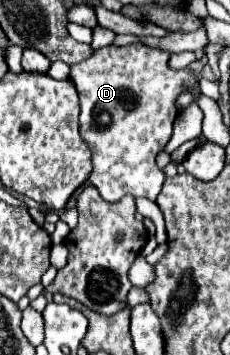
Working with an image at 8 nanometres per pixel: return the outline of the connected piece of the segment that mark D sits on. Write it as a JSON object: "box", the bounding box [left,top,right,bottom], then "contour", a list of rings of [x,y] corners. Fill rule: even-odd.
{"box":[70,42,208,202],"contour":[[[136,42],[136,44],[120,46],[120,48],[116,48],[116,46],[100,48],[100,50],[96,50],[90,58],[86,58],[86,60],[82,60],[82,62],[78,62],[78,64],[72,66],[70,78],[74,80],[74,84],[76,84],[76,88],[78,88],[80,108],[82,108],[82,112],[80,112],[80,134],[82,134],[82,138],[88,142],[88,146],[90,146],[90,150],[92,150],[92,156],[94,156],[94,170],[92,170],[92,174],[90,174],[90,184],[96,186],[98,192],[100,192],[100,196],[102,196],[104,200],[108,200],[108,202],[118,202],[118,200],[124,198],[126,194],[130,194],[130,196],[134,196],[134,198],[144,196],[144,198],[148,198],[148,200],[156,200],[156,196],[158,196],[160,190],[162,190],[162,184],[164,184],[166,174],[162,172],[162,168],[158,168],[156,156],[166,148],[168,140],[172,138],[172,124],[174,124],[176,114],[178,114],[178,112],[176,112],[176,98],[178,98],[186,88],[191,92],[199,85],[201,73],[208,60],[207,55],[204,54],[203,59],[194,61],[188,67],[184,68],[184,70],[172,70],[172,68],[168,66],[168,58],[170,58],[170,52],[166,52],[166,50],[162,50],[162,48],[150,48],[150,46],[146,46],[146,44],[138,44],[138,42]],[[100,114],[108,114],[108,116],[110,116],[110,122],[108,122],[106,126],[102,126],[102,124],[98,122]]]}

